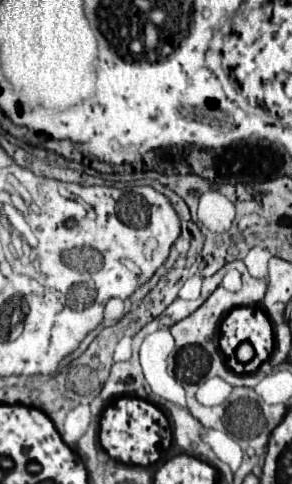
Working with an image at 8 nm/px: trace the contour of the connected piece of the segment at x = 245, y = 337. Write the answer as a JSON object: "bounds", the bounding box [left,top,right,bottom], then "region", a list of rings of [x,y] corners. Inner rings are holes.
{"bounds":[219,306,273,374],"region":[[[259,306],[237,307],[231,310],[220,324],[219,348],[223,350],[231,370],[239,374],[255,372],[273,352],[273,326]],[[241,342],[251,342],[255,348],[255,358],[241,364],[235,358],[235,350]]]}

